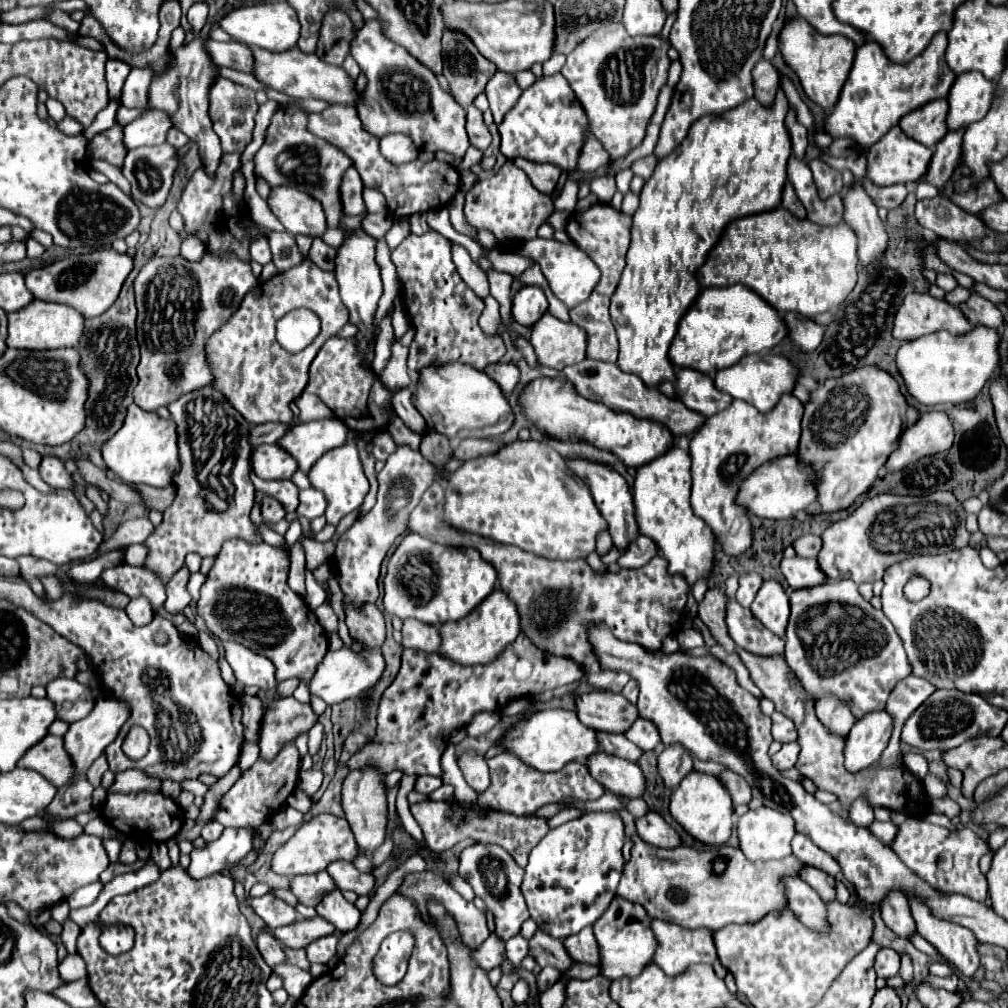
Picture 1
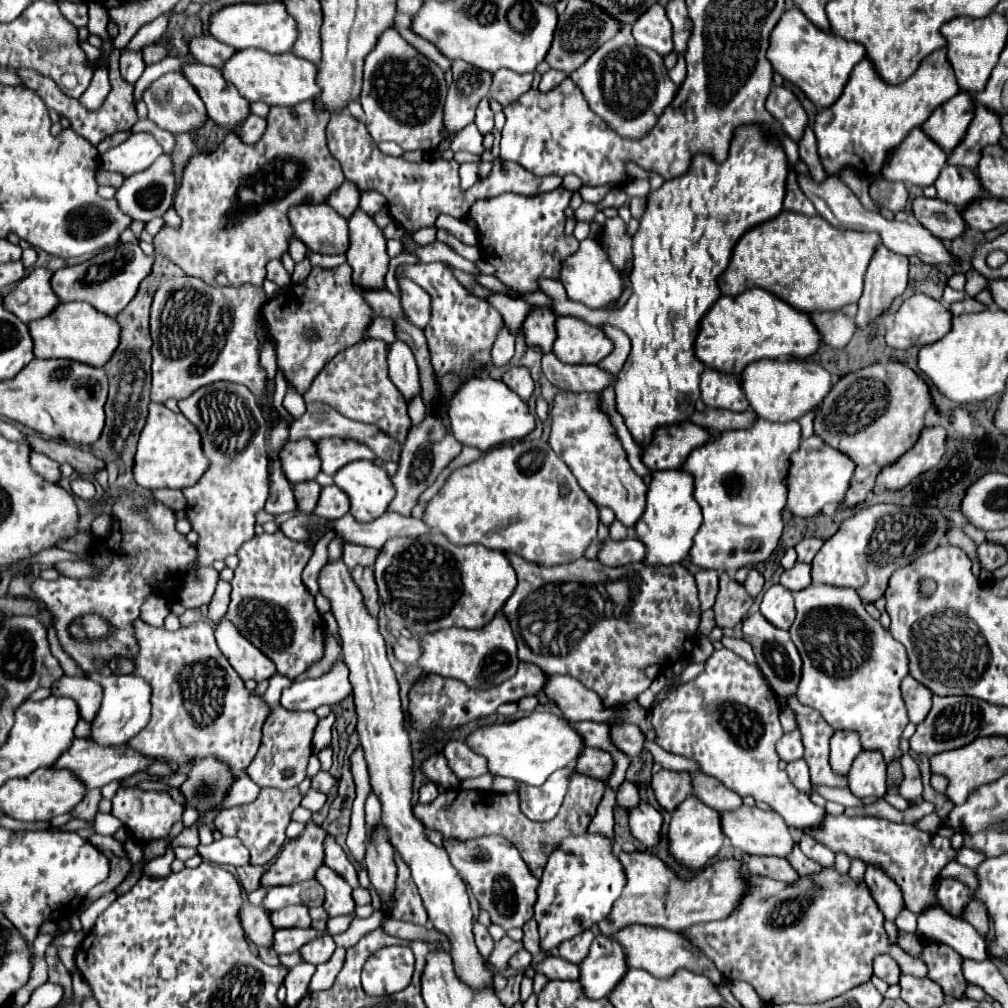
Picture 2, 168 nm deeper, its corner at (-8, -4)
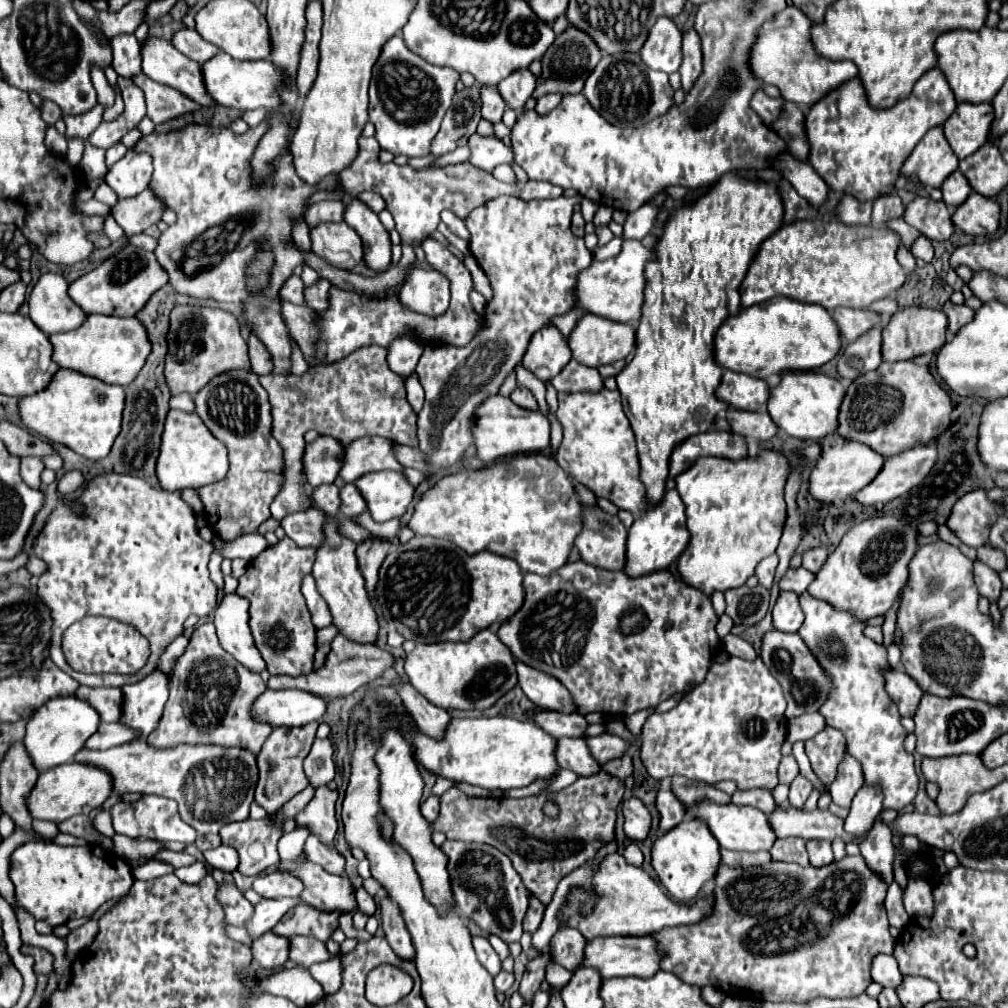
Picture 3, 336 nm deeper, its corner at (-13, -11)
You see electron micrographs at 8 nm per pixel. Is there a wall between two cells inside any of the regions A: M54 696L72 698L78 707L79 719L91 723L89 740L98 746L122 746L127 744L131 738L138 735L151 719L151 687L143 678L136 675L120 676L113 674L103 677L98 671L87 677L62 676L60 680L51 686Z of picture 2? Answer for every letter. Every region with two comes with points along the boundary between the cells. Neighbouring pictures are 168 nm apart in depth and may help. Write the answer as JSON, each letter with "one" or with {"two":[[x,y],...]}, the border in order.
{"A":{"two":[[87,676],[97,681],[102,689],[102,699],[91,723]]}}

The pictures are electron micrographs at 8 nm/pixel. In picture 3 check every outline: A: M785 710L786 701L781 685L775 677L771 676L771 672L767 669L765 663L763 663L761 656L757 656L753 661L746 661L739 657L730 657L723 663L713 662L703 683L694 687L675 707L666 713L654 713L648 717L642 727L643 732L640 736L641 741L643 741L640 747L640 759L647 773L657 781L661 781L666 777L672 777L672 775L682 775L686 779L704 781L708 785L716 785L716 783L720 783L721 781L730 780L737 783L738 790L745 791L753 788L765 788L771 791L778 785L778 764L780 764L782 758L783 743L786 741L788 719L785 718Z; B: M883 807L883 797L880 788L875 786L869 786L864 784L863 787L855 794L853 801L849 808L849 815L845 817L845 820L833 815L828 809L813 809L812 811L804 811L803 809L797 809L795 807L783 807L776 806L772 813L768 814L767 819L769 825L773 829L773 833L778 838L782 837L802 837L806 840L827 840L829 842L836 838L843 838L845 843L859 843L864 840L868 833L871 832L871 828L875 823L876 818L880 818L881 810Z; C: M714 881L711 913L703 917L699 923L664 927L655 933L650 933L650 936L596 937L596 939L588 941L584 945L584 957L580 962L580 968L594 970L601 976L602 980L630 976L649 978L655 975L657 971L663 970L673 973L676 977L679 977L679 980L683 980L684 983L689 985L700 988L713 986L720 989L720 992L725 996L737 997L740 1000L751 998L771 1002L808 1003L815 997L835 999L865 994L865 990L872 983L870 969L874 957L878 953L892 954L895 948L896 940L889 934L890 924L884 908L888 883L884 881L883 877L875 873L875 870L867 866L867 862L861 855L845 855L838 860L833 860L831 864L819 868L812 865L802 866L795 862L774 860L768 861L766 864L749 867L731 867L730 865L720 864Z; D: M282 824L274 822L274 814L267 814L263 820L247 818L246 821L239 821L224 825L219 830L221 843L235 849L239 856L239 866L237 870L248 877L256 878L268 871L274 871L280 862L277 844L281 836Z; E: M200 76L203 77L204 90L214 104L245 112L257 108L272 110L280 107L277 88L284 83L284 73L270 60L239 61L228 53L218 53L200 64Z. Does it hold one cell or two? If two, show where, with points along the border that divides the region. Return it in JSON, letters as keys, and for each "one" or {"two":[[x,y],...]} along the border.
{"A":"one","B":{"two":[[844,820],[842,828],[858,841]]},"C":{"two":[[650,936],[657,946],[660,955],[658,960],[660,969]]},"D":"one","E":"one"}

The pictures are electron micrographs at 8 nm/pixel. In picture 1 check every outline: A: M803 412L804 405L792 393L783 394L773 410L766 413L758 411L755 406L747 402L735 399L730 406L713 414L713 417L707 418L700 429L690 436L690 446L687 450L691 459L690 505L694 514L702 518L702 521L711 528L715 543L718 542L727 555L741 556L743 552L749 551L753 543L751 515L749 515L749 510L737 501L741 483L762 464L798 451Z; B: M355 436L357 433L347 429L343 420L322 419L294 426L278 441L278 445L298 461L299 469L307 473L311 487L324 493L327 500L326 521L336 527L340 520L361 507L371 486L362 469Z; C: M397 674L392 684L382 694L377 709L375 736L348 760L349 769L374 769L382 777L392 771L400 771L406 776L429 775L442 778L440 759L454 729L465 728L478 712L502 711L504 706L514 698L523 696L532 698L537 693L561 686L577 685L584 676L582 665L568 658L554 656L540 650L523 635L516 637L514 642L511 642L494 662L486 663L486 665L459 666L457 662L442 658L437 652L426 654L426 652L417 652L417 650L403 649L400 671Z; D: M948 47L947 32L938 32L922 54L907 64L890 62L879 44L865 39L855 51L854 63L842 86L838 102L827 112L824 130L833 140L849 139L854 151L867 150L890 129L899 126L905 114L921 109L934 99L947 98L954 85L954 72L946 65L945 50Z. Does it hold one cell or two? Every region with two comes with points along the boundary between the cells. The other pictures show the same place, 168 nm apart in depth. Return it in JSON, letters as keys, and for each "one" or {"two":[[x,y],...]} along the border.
{"A":"one","B":{"two":[[349,430],[345,444],[330,449],[313,464],[307,473]]},"C":"one","D":"one"}

